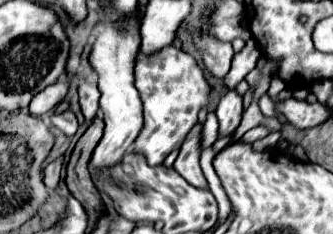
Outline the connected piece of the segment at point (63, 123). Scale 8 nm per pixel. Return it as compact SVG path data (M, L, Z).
M63 111L63 113L55 113L51 115L51 123L61 129L65 135L75 135L77 131L77 117L71 111Z

